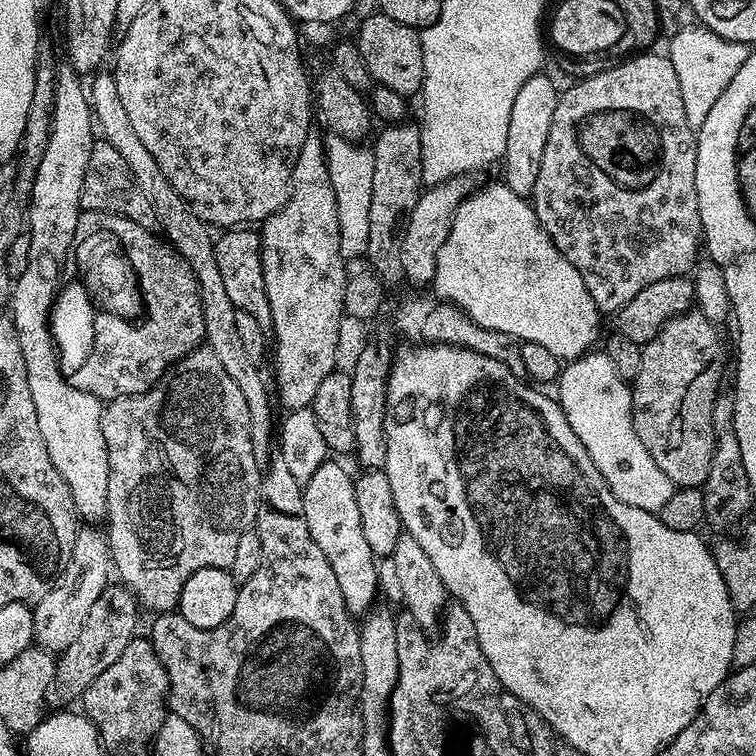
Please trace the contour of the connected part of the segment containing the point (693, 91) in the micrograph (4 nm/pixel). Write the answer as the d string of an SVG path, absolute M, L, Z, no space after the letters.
M691 22L680 28L672 36L666 55L674 66L674 74L678 74L678 90L682 90L682 107L686 109L686 122L690 122L693 130L699 130L702 122L706 122L706 114L710 114L714 102L722 95L722 90L730 86L730 78L738 74L738 66L746 62L750 48L742 42L730 42L699 22Z

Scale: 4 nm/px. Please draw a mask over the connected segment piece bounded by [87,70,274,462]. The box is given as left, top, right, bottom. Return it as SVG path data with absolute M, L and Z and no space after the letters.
M97 71L91 77L92 88L87 89L88 102L92 106L92 114L94 117L95 127L98 129L99 135L106 142L110 143L118 150L119 154L126 160L126 164L133 172L134 178L138 182L138 186L142 188L146 197L150 198L153 203L154 214L157 215L157 225L162 229L163 235L169 244L176 249L177 254L188 263L190 270L196 279L196 285L200 291L200 305L202 306L202 318L204 319L204 340L206 347L214 350L214 354L218 354L218 362L222 362L222 366L226 370L226 374L230 374L230 378L234 378L238 390L242 390L242 394L246 397L246 406L250 410L250 442L254 446L254 458L257 462L264 462L269 459L268 451L274 448L274 420L272 424L272 404L274 408L274 400L270 395L270 388L264 385L264 376L261 365L250 362L250 358L246 355L246 350L242 347L242 341L239 338L238 330L234 327L234 314L236 308L230 302L230 298L226 295L226 285L222 283L222 274L218 271L218 258L216 257L216 246L214 236L211 236L209 225L200 220L192 213L188 203L178 194L178 190L174 190L174 186L170 186L170 182L166 182L166 178L162 174L162 170L158 170L158 162L154 162L154 154L150 154L150 150L146 150L146 146L142 146L142 141L138 139L138 133L130 126L130 117L126 114L126 109L122 106L122 98L118 98L118 82L115 75L111 71Z

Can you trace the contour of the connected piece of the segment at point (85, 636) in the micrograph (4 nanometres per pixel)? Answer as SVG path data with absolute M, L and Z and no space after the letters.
M109 584L104 588L102 594L94 600L94 605L90 606L89 616L86 617L85 623L81 627L81 631L77 633L77 637L70 642L70 646L59 655L55 668L55 676L50 682L50 687L47 690L47 698L45 703L54 710L62 710L69 707L74 701L76 703L83 697L92 682L102 674L103 670L118 662L122 656L126 646L131 640L135 639L136 624L138 622L138 610L140 611L139 603L133 594L128 591L123 585Z

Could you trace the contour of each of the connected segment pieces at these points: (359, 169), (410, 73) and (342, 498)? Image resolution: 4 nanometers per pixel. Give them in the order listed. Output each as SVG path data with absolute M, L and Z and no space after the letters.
M335 134L327 137L324 157L330 170L330 182L334 186L334 196L338 202L338 226L340 227L340 252L345 258L363 257L368 251L370 238L370 182L372 181L372 154L367 147L357 146L353 141Z
M379 14L363 17L359 23L360 33L354 36L354 41L373 81L379 86L390 86L390 90L398 90L405 98L412 98L415 92L417 95L424 87L420 32Z
M329 458L324 464L318 466L318 470L314 470L314 476L303 485L304 489L304 517L306 518L306 526L310 528L310 538L314 538L314 542L318 542L318 550L322 550L322 554L326 554L326 562L330 562L330 567L334 570L334 574L338 574L338 586L342 586L342 598L346 598L346 606L352 611L353 617L360 618L365 615L373 607L372 599L376 596L376 587L380 584L380 576L376 573L377 557L373 556L370 545L366 543L366 537L362 534L362 518L358 518L358 502L354 502L354 476L348 473L340 464L335 464L335 459Z

